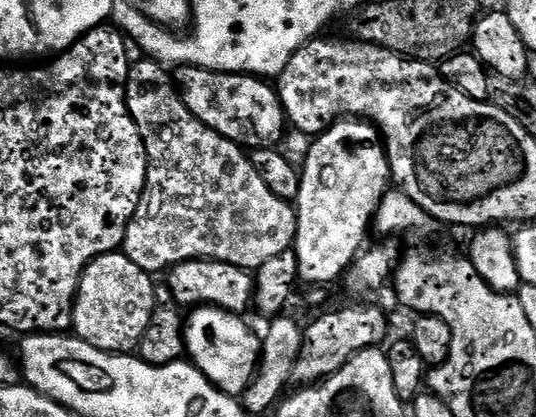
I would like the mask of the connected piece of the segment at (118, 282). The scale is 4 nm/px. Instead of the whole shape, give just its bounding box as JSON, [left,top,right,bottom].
[73,252,156,354]

